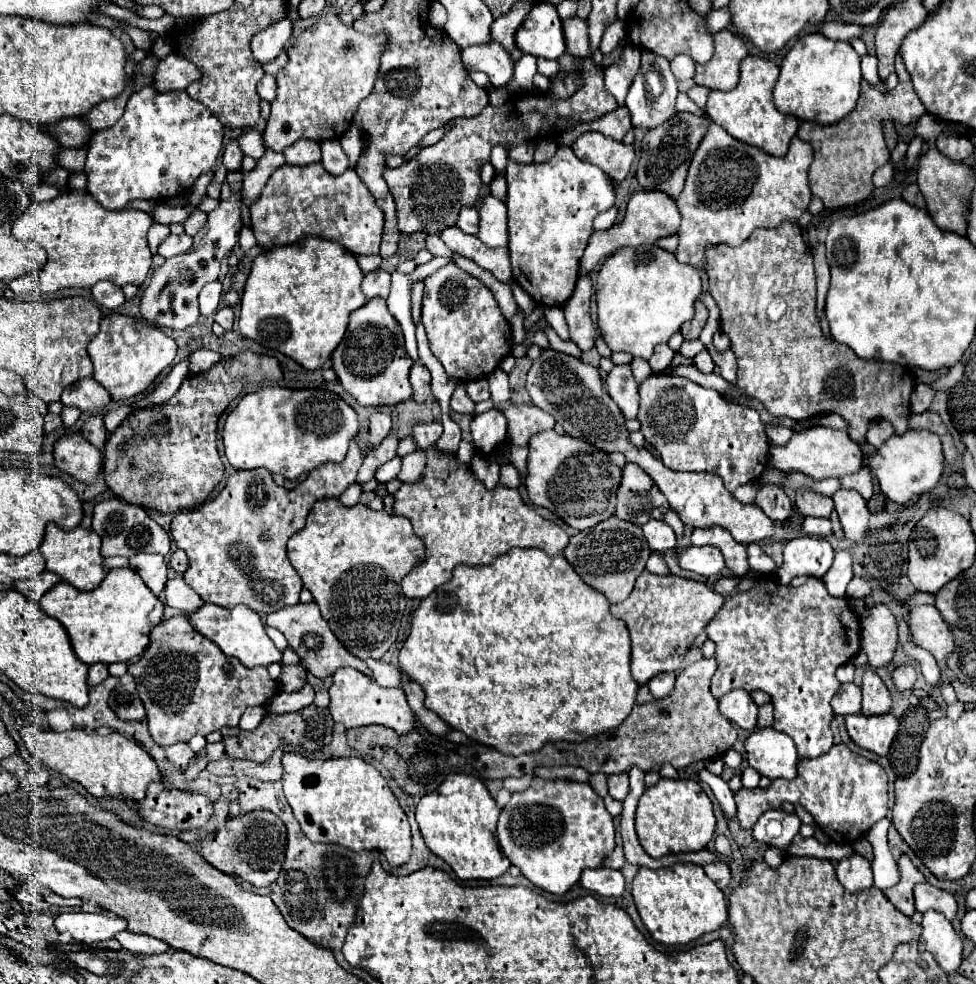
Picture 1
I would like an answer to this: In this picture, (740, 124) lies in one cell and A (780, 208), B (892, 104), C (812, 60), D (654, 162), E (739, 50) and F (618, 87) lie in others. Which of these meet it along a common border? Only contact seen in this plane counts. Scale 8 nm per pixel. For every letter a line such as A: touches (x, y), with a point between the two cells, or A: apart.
A: touches (752, 144)
B: touches (797, 127)
C: touches (774, 103)
D: touches (708, 115)
E: touches (738, 79)
F: apart

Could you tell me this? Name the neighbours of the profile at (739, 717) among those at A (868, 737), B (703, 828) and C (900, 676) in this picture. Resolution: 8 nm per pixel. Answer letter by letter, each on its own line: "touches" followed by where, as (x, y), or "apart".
A: apart
B: apart
C: apart

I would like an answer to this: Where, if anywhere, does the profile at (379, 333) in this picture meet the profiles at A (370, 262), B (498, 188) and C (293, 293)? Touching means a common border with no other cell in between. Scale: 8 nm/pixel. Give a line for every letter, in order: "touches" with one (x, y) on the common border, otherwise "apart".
A: apart
B: apart
C: touches (345, 329)

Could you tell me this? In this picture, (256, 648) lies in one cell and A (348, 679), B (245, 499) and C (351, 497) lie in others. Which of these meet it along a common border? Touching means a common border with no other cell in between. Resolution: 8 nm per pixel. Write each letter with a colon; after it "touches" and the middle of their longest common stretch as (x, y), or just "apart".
A: apart
B: touches (234, 606)
C: apart

